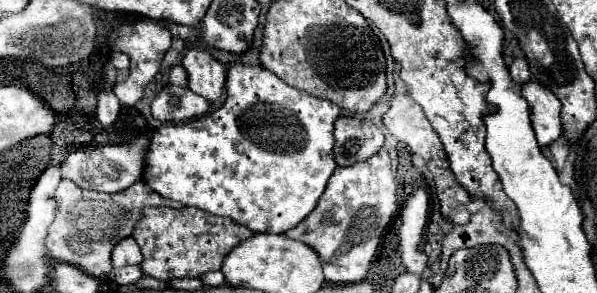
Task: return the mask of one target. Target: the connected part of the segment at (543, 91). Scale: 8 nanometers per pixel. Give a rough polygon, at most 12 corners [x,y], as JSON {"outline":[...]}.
{"outline":[[526,82],[522,96],[538,144],[562,134],[560,100],[540,82]]}

